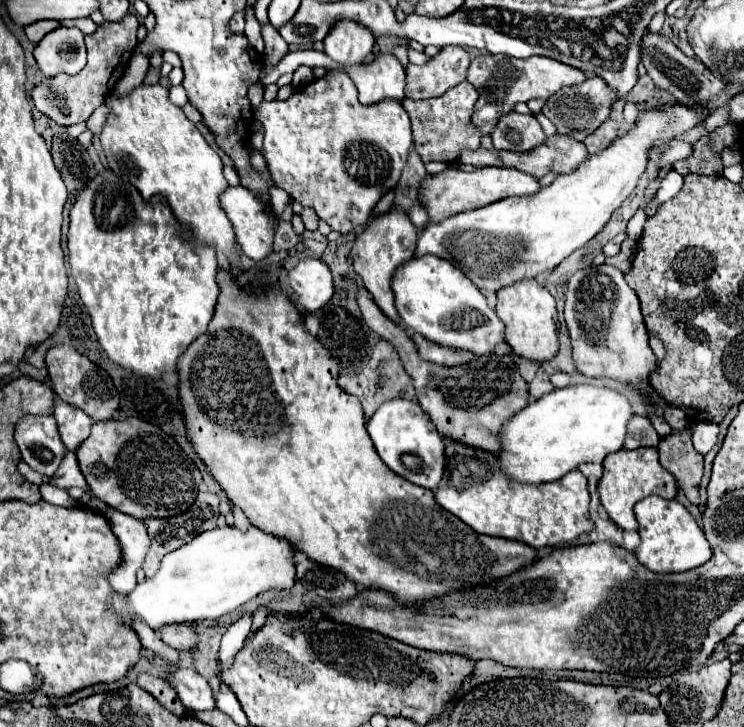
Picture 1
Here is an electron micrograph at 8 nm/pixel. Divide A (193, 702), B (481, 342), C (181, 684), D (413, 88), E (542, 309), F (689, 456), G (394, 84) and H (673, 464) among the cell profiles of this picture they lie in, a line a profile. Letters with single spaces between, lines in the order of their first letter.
A C
B
D
E
F H
G

